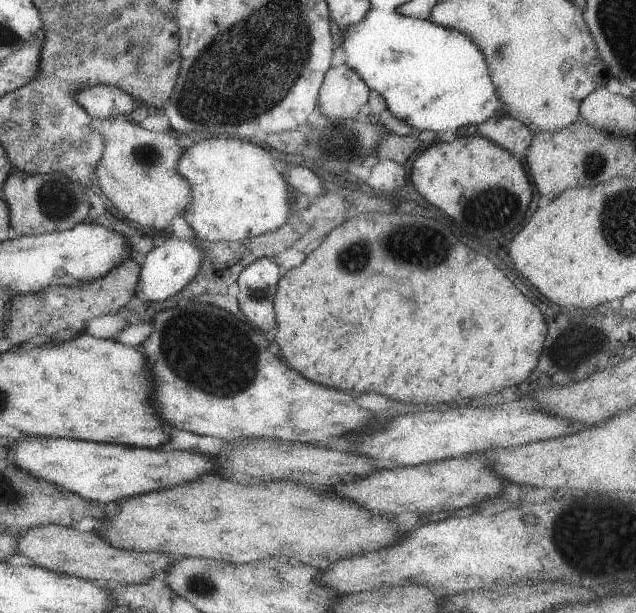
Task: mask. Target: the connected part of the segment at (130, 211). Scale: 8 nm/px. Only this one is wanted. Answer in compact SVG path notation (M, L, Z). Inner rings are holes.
M120 116L99 121L97 131L103 147L92 171L99 189L122 219L150 229L167 228L173 217L182 216L191 197L187 180L176 172L176 161L184 148L172 136L141 128Z

